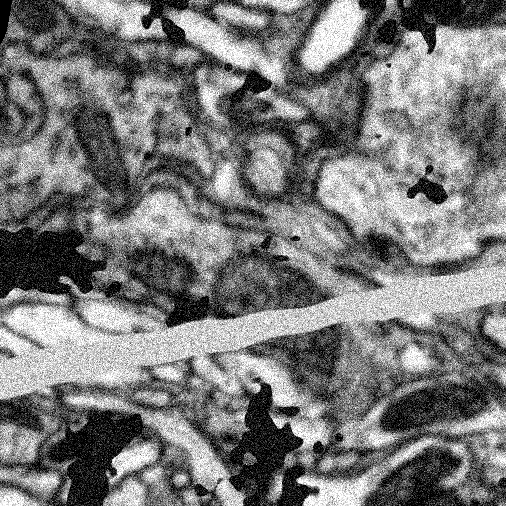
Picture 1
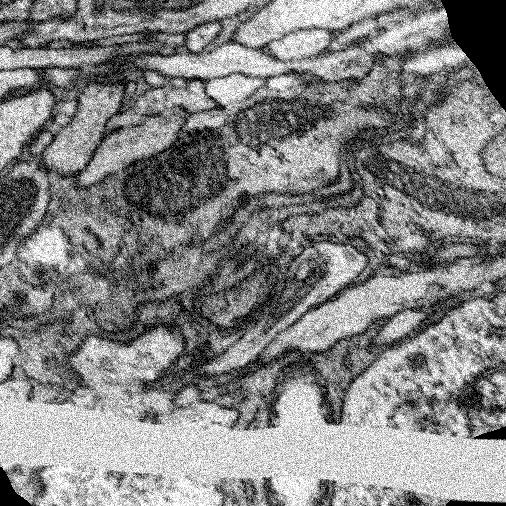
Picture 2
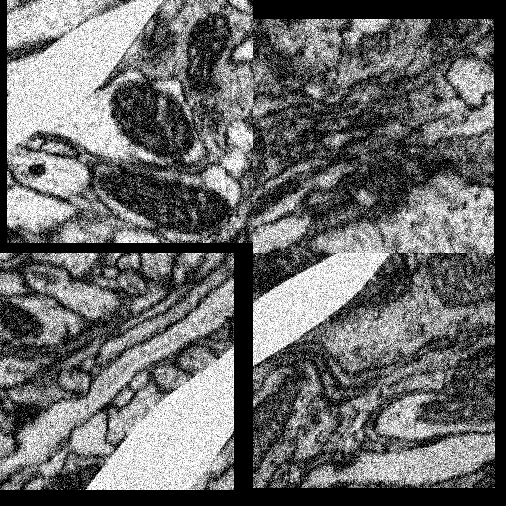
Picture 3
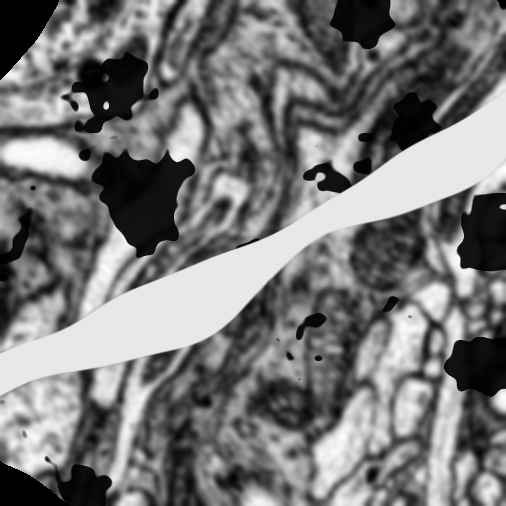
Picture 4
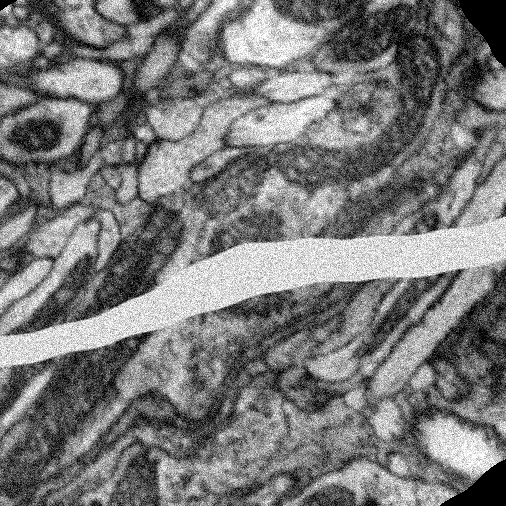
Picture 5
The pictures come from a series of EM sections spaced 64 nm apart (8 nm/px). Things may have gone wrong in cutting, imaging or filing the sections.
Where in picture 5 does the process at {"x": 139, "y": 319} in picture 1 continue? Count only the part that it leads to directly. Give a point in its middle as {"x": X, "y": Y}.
{"x": 25, "y": 281}

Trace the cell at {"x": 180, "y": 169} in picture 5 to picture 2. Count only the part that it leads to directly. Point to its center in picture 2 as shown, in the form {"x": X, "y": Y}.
{"x": 156, "y": 101}

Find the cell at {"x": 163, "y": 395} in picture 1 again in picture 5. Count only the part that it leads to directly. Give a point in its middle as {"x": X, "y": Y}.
{"x": 112, "y": 177}

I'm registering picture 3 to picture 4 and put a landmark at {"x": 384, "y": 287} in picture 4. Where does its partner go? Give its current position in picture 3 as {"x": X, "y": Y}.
{"x": 403, "y": 257}

